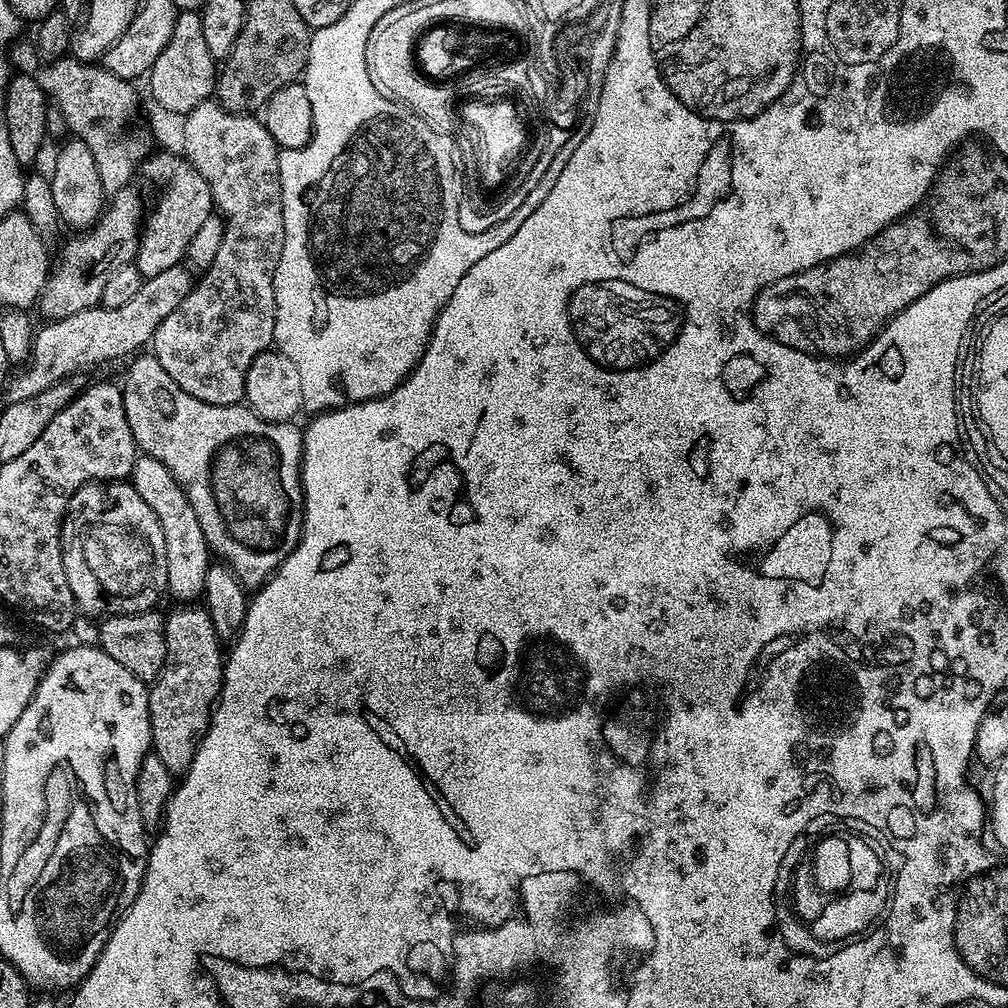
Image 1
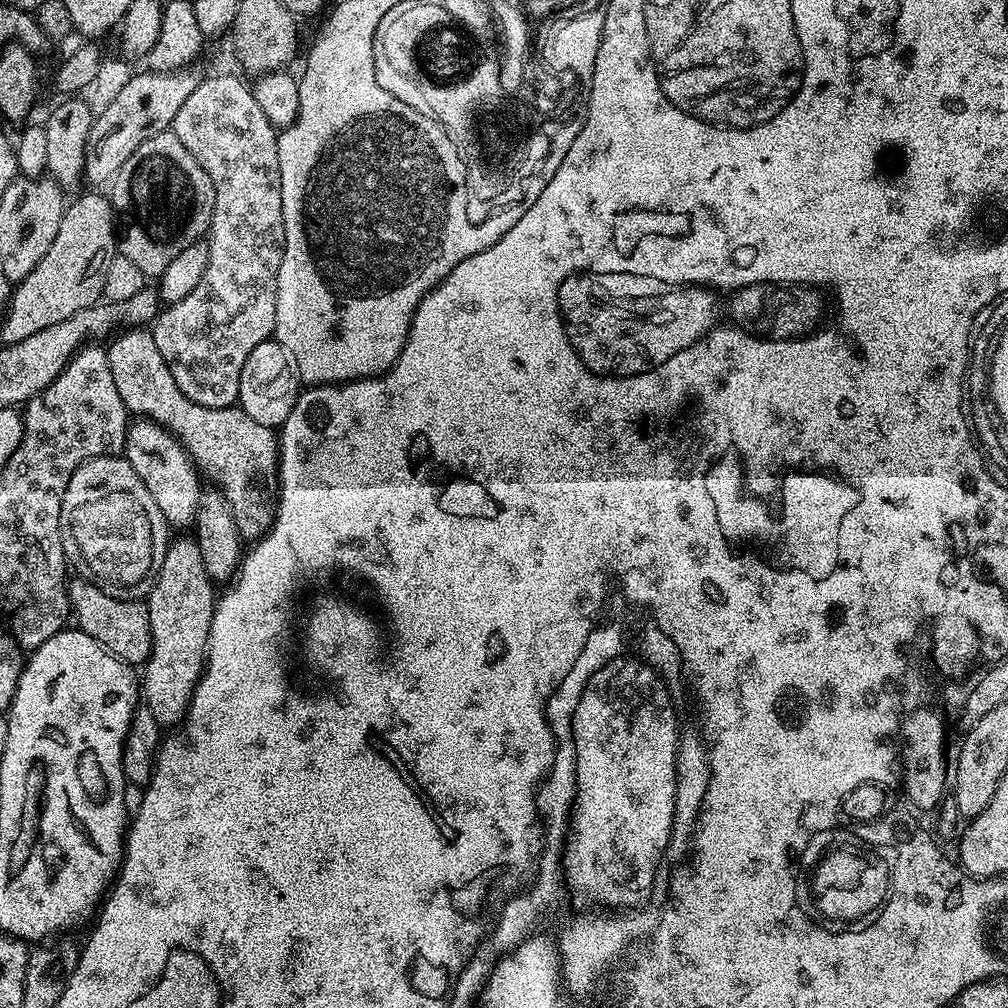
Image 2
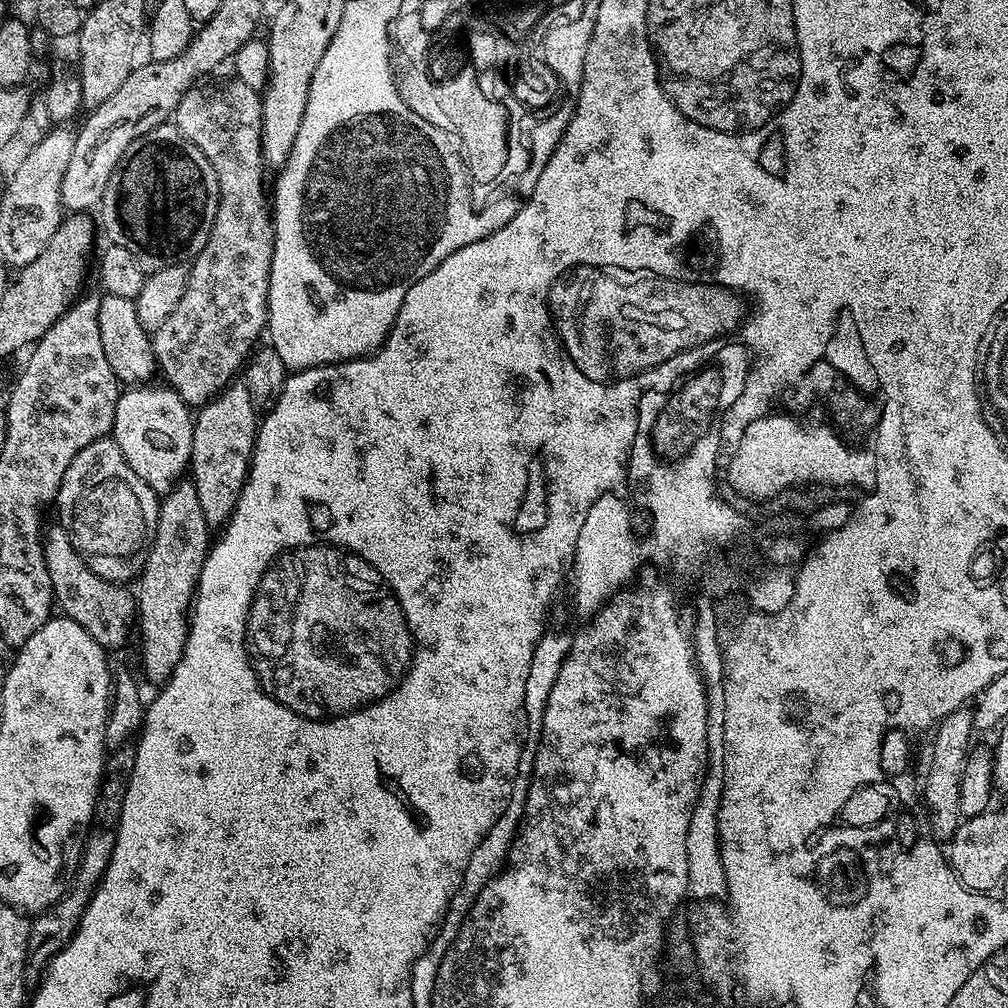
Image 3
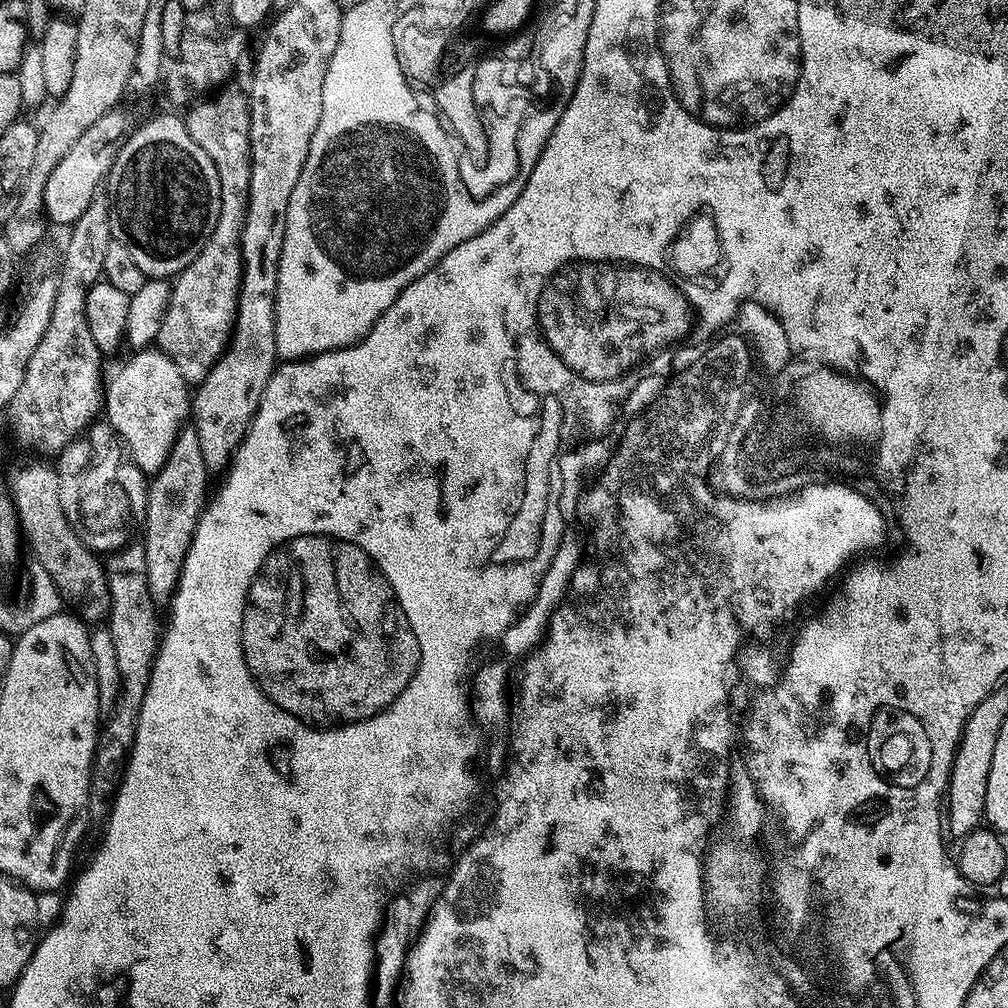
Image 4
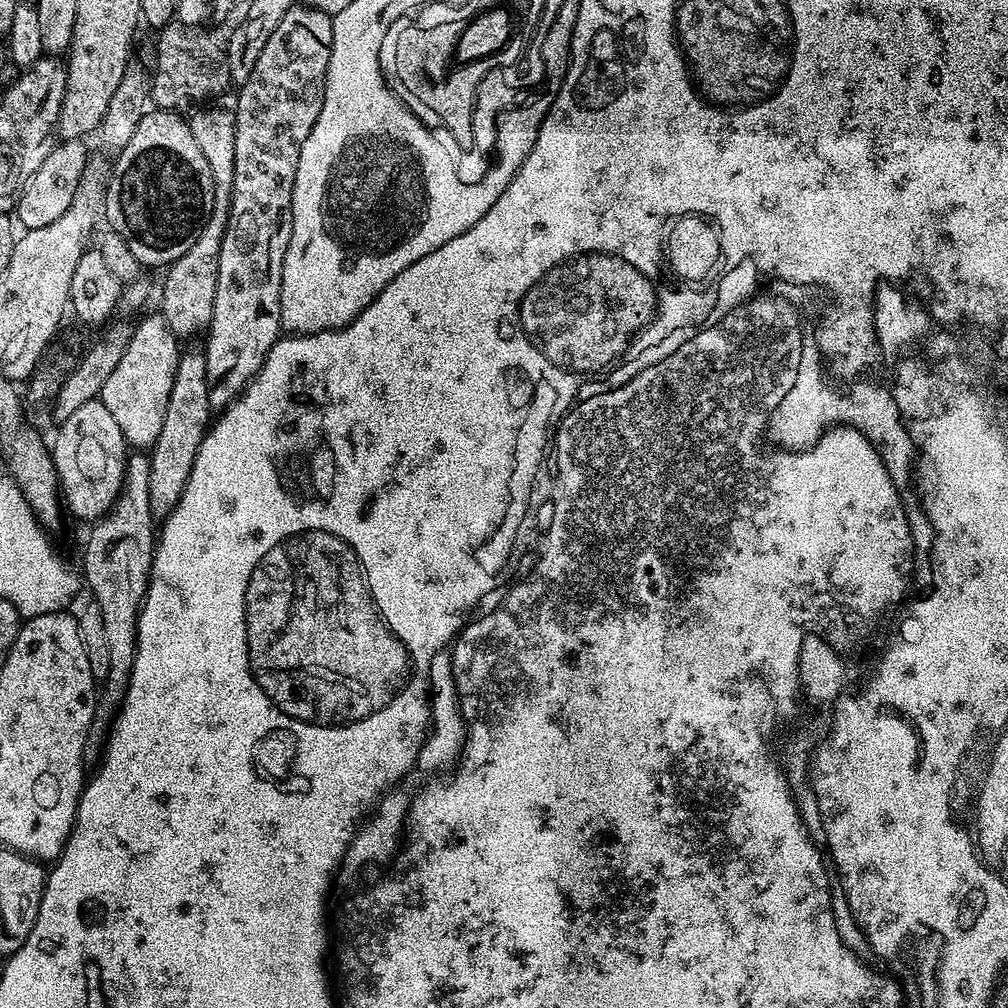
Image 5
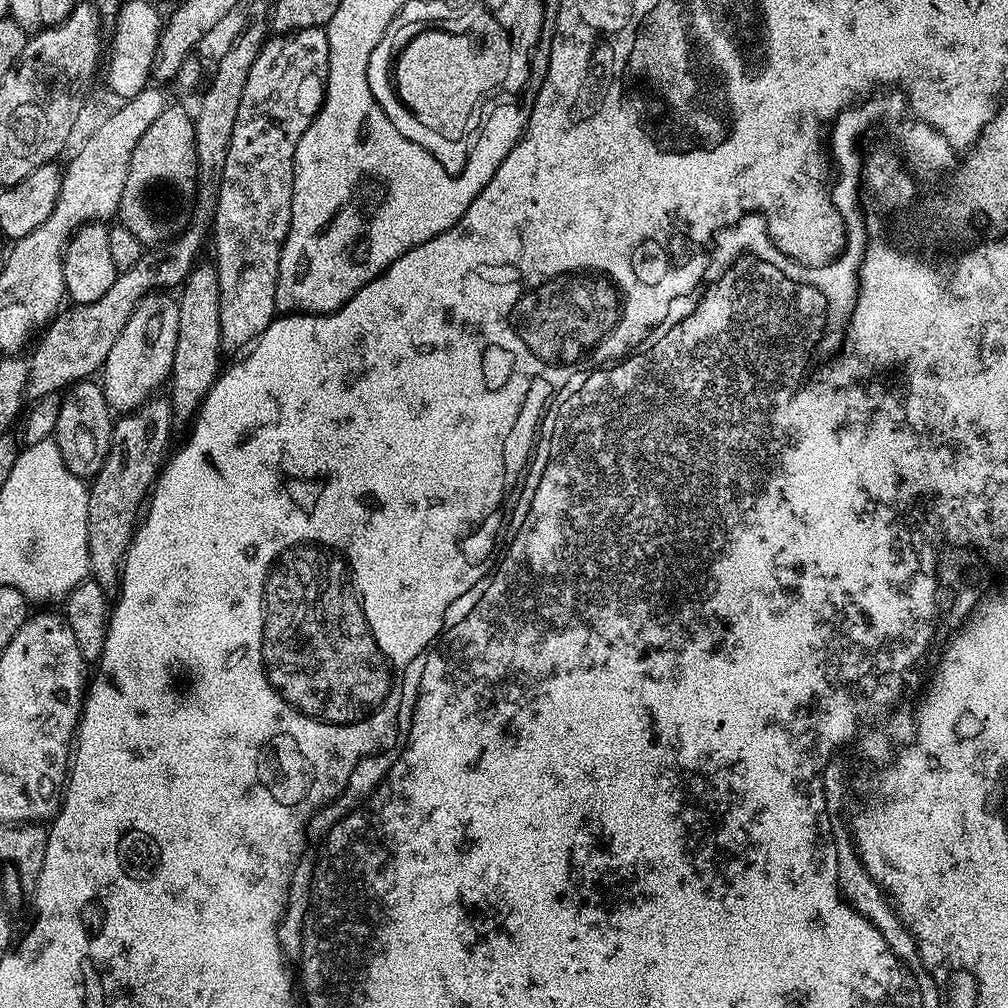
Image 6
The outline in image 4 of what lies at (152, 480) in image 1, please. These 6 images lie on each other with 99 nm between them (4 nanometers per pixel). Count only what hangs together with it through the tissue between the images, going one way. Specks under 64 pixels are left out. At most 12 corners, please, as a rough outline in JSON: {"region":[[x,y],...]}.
{"region":[[159,347],[131,355],[102,408],[155,474],[189,417],[190,385]]}

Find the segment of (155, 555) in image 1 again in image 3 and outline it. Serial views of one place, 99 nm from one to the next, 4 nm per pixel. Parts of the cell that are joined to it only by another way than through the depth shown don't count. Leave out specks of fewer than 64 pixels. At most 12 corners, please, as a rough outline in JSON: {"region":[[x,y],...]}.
{"region":[[115,440],[90,442],[56,491],[94,574],[144,571],[158,493]]}

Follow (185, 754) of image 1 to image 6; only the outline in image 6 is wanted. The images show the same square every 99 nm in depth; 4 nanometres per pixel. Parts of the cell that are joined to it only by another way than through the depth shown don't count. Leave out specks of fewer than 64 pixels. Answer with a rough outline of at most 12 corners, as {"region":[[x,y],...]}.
{"region":[[215,263],[178,292],[172,418],[187,425],[222,371]]}

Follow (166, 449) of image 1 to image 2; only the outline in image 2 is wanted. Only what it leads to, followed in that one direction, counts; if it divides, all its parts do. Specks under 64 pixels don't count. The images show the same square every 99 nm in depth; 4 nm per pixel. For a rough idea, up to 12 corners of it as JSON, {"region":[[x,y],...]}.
{"region":[[147,327],[111,337],[118,398],[224,493],[241,537],[272,527],[280,441],[178,390]]}

